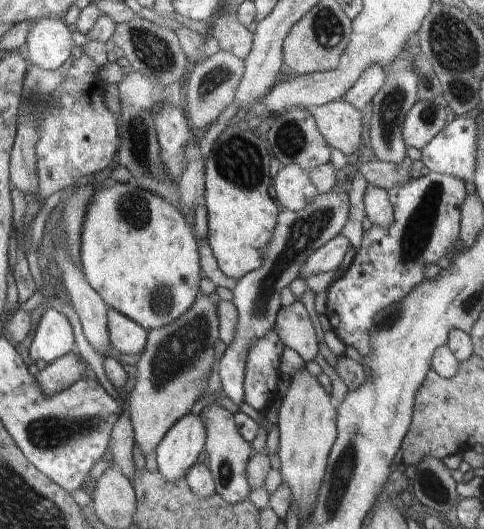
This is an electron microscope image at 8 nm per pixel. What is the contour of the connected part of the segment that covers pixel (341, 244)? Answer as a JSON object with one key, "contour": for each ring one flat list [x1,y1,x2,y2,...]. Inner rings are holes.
{"contour":[[337,235,336,238,327,242,321,249,315,250,312,256,309,256,308,262,305,262,299,277,306,280,311,274,338,270,345,254,351,248,351,242,345,236]]}

